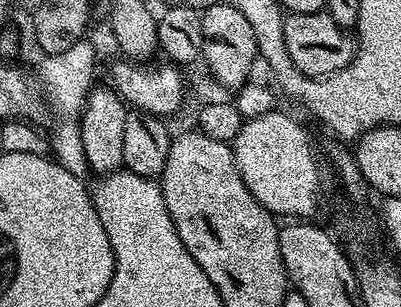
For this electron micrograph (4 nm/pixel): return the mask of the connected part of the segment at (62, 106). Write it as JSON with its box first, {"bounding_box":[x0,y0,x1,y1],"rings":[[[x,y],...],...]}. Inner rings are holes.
{"bounding_box":[38,40,96,175],"rings":[[[82,40],[78,44],[70,44],[66,52],[58,52],[41,57],[38,81],[44,91],[50,114],[56,117],[52,126],[52,150],[57,162],[65,166],[71,174],[83,175],[86,170],[84,153],[82,152],[82,136],[80,135],[80,116],[84,113],[84,102],[92,89],[96,78],[96,50]]]}

